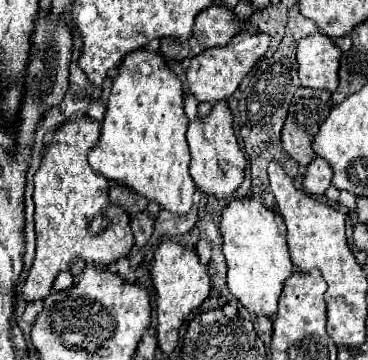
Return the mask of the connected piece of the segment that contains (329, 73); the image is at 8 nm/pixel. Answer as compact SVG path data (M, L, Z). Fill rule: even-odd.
M314 32L298 42L298 76L302 86L334 92L338 86L340 48L322 32Z

